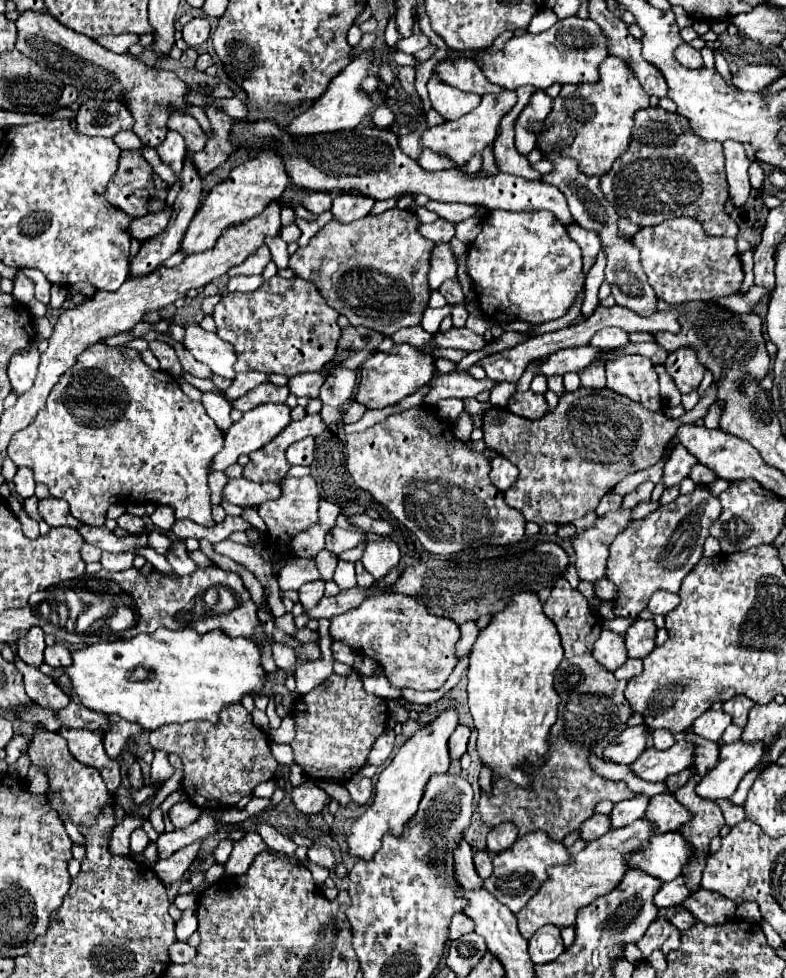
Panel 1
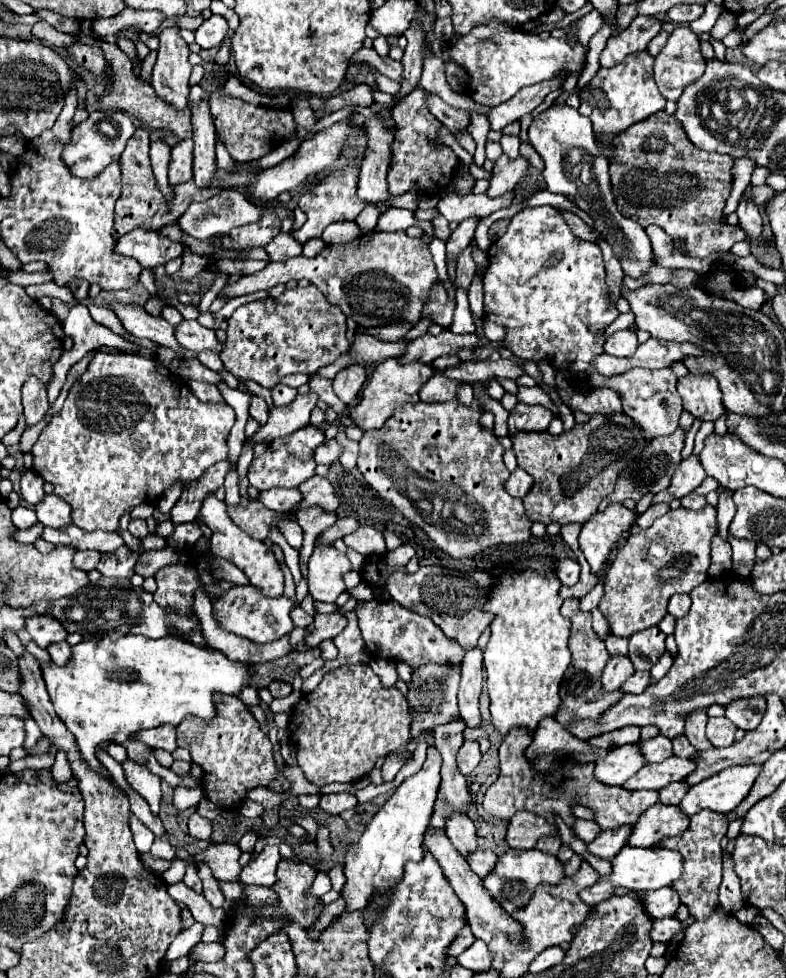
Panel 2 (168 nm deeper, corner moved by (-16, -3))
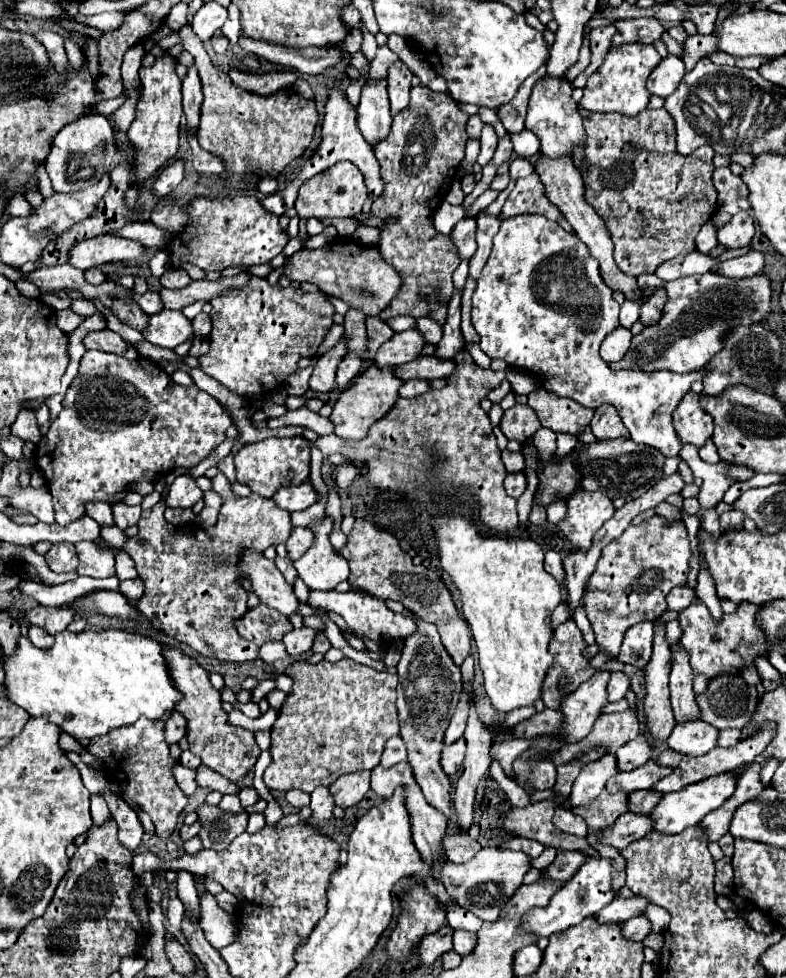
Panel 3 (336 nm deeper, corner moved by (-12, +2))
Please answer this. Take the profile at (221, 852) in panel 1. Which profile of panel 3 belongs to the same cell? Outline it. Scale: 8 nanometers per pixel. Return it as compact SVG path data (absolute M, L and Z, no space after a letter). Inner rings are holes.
M254 812L254 814L250 814L250 820L248 820L248 828L246 828L246 832L254 834L256 830L262 830L264 826L266 826L264 814L262 814L262 812Z

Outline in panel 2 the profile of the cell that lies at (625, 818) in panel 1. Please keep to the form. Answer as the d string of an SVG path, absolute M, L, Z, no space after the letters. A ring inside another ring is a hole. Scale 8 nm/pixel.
M618 827L618 829L612 829L612 831L604 831L592 843L588 843L588 849L590 849L590 853L610 861L628 843L630 833L632 833L632 827Z

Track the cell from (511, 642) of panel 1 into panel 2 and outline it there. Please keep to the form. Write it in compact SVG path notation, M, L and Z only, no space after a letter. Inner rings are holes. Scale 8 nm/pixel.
M502 567L496 575L498 583L484 607L484 611L496 615L490 625L492 637L484 649L492 725L502 737L516 727L526 727L534 733L542 719L556 717L560 709L560 681L572 661L568 649L570 623L560 613L562 599L558 589L562 583L554 575L540 577L534 571L510 567Z

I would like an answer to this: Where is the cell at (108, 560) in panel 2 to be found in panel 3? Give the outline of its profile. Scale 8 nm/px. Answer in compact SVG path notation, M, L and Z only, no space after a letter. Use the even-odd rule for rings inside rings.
M78 542L74 544L78 554L78 576L90 578L108 578L114 576L114 554L110 550L96 548L94 542Z

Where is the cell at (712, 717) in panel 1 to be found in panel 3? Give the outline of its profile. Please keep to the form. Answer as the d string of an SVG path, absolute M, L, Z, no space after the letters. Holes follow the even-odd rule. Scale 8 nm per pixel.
M692 720L692 722L676 724L666 746L684 756L700 756L700 754L708 754L708 750L716 746L716 740L718 740L716 728L712 728L706 722Z

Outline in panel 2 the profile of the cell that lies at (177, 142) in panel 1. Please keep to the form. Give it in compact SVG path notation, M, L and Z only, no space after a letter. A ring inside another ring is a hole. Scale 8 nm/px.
M184 139L182 143L178 143L172 149L170 173L168 173L172 185L178 185L178 183L192 179L192 149L194 149L192 139Z

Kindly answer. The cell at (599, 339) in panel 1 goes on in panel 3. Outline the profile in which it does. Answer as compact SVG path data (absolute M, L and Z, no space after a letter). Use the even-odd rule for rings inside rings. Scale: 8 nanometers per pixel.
M618 326L616 330L612 330L612 334L608 334L608 338L604 338L602 346L600 346L600 356L604 362L618 362L624 358L624 354L630 348L630 330Z

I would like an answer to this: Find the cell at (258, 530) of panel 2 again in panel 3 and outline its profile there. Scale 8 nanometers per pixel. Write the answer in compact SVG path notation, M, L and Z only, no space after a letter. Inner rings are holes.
M216 474L212 478L212 486L224 498L224 504L220 508L216 524L210 528L202 528L198 524L186 524L186 526L174 526L164 518L164 502L158 502L150 510L142 512L142 518L138 522L138 534L120 548L124 550L138 570L138 576L144 580L144 594L136 602L136 608L152 622L154 628L166 632L170 638L192 646L196 652L208 658L216 660L228 660L228 662L252 662L258 660L258 648L252 646L252 642L244 640L236 630L236 618L242 618L248 612L248 594L242 588L240 580L246 578L246 574L238 568L240 556L244 550L264 552L272 544L284 544L288 540L288 534L292 530L290 514L286 510L280 510L272 500L260 498L258 494L250 494L248 498L236 498L230 490L230 482L224 474Z

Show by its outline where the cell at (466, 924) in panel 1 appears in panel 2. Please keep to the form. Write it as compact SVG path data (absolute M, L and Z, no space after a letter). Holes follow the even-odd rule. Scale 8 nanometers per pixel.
M466 925L460 933L458 933L458 937L456 937L456 941L450 945L450 949L448 949L448 955L454 955L454 957L458 957L462 951L466 951L472 943L476 941L476 937L472 935L472 929Z

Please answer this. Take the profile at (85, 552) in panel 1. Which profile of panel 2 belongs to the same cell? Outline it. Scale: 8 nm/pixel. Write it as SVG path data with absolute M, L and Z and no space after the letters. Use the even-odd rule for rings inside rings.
M78 551L74 555L74 565L78 569L84 569L84 571L92 571L96 567L96 563L100 563L100 551Z

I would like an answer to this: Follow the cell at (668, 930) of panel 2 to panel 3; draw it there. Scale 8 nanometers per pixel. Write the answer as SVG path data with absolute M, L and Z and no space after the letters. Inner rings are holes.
M636 916L622 924L622 932L624 932L624 938L642 942L652 932L652 928L650 928L650 922L646 916Z

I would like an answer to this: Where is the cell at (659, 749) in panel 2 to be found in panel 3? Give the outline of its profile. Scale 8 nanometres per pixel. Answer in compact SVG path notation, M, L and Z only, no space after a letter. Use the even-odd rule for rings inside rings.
M636 736L634 740L626 742L624 746L618 748L618 770L630 772L642 764L646 764L652 756L652 746L646 736Z

